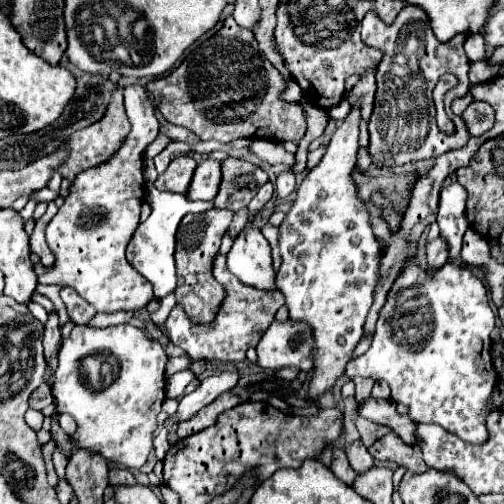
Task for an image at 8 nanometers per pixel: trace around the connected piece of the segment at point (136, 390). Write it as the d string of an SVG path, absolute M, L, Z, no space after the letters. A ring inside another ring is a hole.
M75 325L71 329L69 337L63 339L63 347L59 351L59 365L55 369L55 381L51 385L51 391L53 391L53 399L57 401L59 413L67 413L77 421L77 433L73 435L73 439L79 443L79 447L97 451L107 461L113 461L117 465L123 465L129 469L139 469L147 461L149 451L153 447L153 431L157 429L155 417L161 411L161 409L157 409L157 405L165 399L165 395L163 395L165 363L167 363L167 353L161 347L161 343L155 339L147 339L139 327L111 325L111 327L95 329L89 325ZM91 353L111 353L121 365L119 377L107 389L103 389L99 395L93 393L89 387L85 387L83 379L79 377L79 361Z

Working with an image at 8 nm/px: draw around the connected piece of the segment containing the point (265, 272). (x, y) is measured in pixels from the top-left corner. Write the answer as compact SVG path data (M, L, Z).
M249 225L235 237L227 253L229 271L245 285L275 289L275 271L271 267L271 247L261 229Z

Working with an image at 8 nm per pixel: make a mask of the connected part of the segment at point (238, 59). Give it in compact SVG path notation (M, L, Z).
M227 17L219 31L215 31L205 41L197 43L177 69L173 69L169 75L161 79L147 83L147 91L153 93L155 105L167 121L191 129L203 141L213 139L219 143L231 143L239 137L249 137L249 139L273 139L273 141L289 139L295 145L299 145L299 141L305 135L307 115L303 107L299 103L285 103L285 99L281 99L281 91L285 91L285 81L281 73L261 53L253 33L239 27L233 17Z

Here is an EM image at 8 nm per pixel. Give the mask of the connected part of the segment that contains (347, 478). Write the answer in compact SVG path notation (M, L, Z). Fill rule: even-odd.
M333 447L333 461L331 461L331 471L347 485L353 483L353 477L355 477L355 471L349 467L349 461L347 461L347 455L343 449L339 447Z

